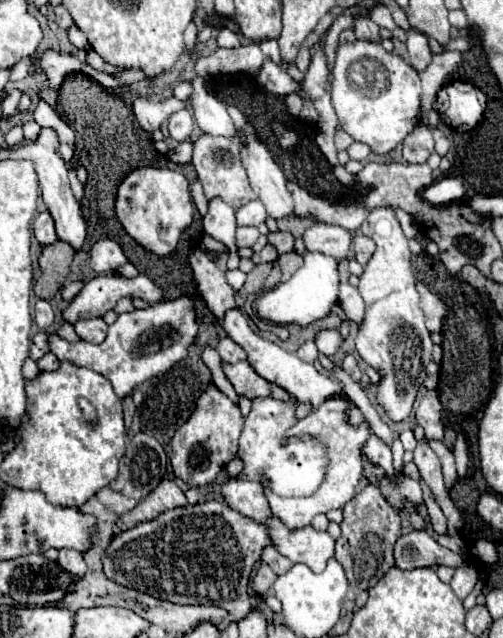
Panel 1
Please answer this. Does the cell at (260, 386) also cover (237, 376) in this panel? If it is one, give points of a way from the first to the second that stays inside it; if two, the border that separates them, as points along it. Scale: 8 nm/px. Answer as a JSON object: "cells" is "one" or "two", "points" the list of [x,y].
{"cells":"one","points":[[248,384]]}

